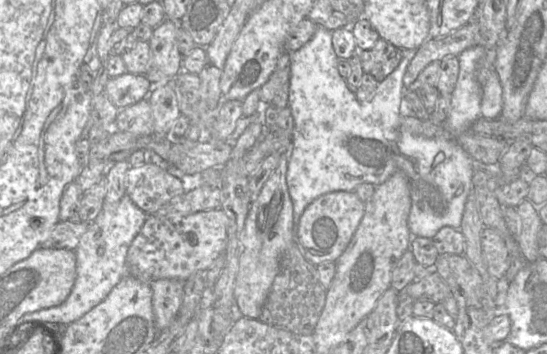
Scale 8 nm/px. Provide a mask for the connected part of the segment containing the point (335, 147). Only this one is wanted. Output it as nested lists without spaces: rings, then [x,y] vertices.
[[[318,27],[313,37],[300,49],[289,53],[290,58],[290,78],[289,78],[289,93],[288,93],[288,106],[294,119],[294,128],[291,135],[291,144],[288,153],[288,164],[286,173],[286,182],[288,191],[293,204],[293,235],[294,242],[296,242],[297,230],[299,225],[299,219],[306,207],[319,196],[334,192],[334,191],[353,191],[355,188],[363,183],[379,185],[385,182],[390,176],[395,173],[402,173],[408,180],[409,190],[411,195],[411,209],[408,216],[408,228],[413,237],[433,238],[436,233],[443,227],[452,227],[459,229],[461,226],[463,211],[468,196],[473,191],[473,171],[472,163],[473,159],[470,155],[456,142],[455,137],[461,133],[469,132],[471,125],[478,120],[481,116],[481,99],[482,99],[482,87],[478,82],[478,73],[481,67],[481,58],[486,53],[486,48],[481,45],[476,45],[464,50],[459,56],[459,74],[455,85],[455,88],[451,94],[451,108],[446,121],[443,123],[443,127],[447,130],[450,136],[453,138],[426,138],[419,137],[411,134],[401,125],[401,104],[404,94],[403,77],[407,70],[407,67],[413,57],[415,56],[416,49],[403,50],[403,57],[396,67],[396,69],[390,73],[383,81],[381,81],[375,91],[371,94],[371,98],[363,103],[359,102],[355,96],[355,93],[351,92],[346,84],[346,80],[340,76],[338,72],[339,58],[334,52],[332,45],[332,33],[325,28]]]

